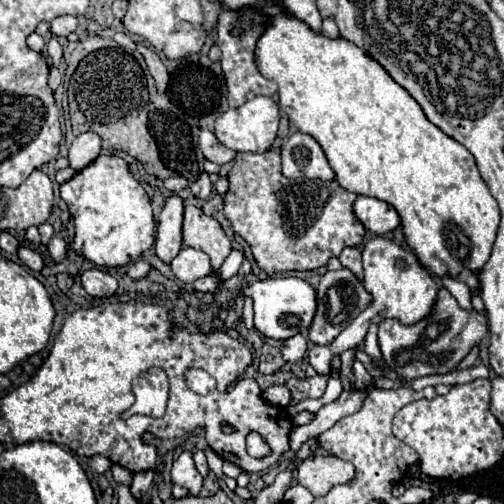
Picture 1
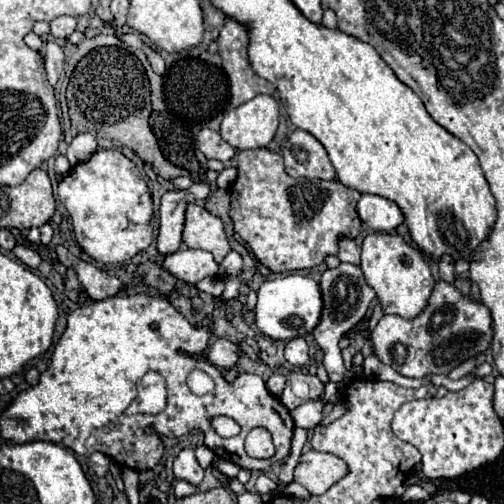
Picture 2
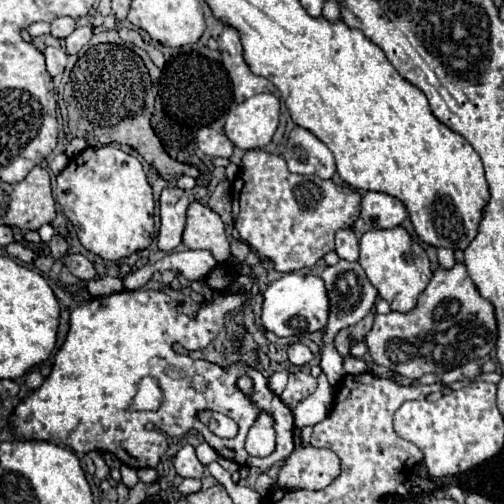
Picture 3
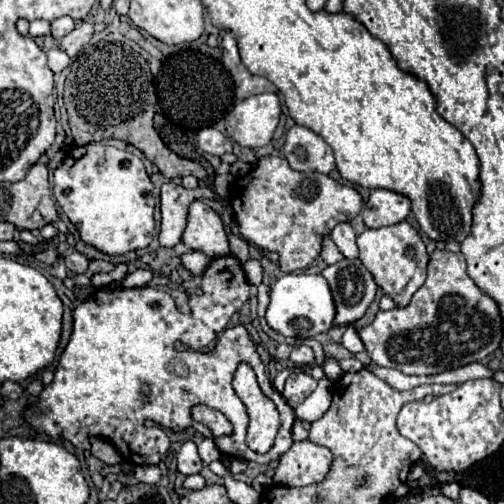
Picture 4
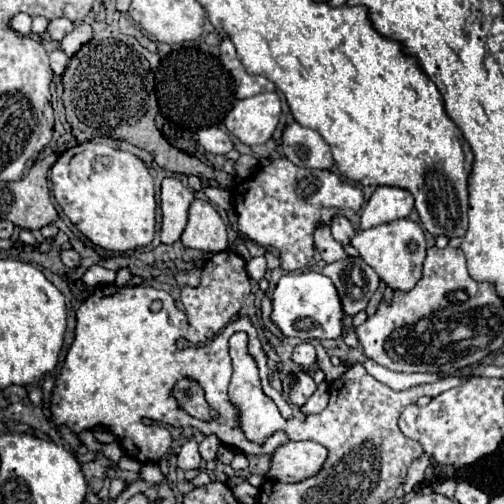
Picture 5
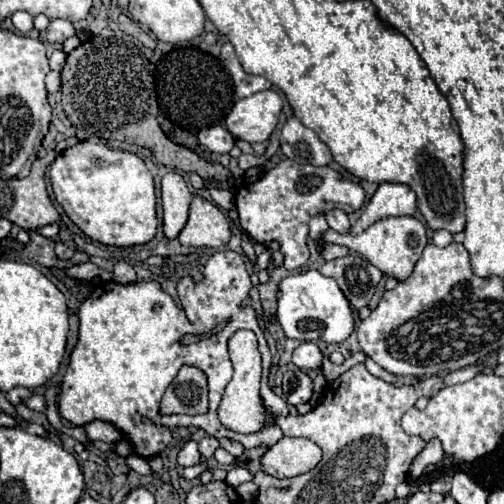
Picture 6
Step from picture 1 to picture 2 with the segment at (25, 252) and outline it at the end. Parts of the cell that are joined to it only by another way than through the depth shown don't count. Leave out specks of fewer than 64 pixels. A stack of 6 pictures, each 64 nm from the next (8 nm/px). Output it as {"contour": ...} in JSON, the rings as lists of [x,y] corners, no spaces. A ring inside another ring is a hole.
{"contour":[[[14,246],[12,254],[14,254],[18,260],[22,260],[26,266],[30,266],[30,268],[38,268],[38,264],[40,264],[40,256],[38,256],[32,248],[26,248],[26,246]]]}

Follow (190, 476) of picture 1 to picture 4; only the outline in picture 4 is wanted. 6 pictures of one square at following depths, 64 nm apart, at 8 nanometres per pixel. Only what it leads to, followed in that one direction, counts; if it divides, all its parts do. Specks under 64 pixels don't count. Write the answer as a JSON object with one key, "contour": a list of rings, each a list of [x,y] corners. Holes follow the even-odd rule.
{"contour":[[[184,442],[178,456],[176,456],[176,462],[178,462],[178,470],[186,476],[190,474],[198,474],[202,470],[202,460],[196,452],[196,444],[194,442]]]}

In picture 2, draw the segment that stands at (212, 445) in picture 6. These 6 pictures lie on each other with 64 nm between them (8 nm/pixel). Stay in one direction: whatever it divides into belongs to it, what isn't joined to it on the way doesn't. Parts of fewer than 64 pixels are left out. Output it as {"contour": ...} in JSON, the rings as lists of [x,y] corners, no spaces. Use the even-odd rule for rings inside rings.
{"contour":[[[198,446],[196,448],[196,458],[198,458],[202,468],[208,468],[212,464],[212,460],[214,460],[214,452],[208,446]]]}

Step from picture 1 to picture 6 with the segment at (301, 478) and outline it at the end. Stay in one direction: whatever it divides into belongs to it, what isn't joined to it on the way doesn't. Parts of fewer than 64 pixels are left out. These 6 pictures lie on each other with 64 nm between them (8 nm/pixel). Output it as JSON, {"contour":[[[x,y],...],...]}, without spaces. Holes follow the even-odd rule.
{"contour":[[[280,438],[262,456],[262,470],[276,478],[290,478],[312,470],[322,458],[322,450],[308,438]]]}

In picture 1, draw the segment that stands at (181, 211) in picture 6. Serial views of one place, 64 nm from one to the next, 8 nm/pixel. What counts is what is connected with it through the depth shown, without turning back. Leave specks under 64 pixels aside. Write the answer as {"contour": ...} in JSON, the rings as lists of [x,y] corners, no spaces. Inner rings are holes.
{"contour":[[[178,194],[164,198],[164,208],[158,218],[158,234],[156,234],[156,254],[170,264],[170,260],[182,248],[182,214],[184,214],[184,200]]]}

